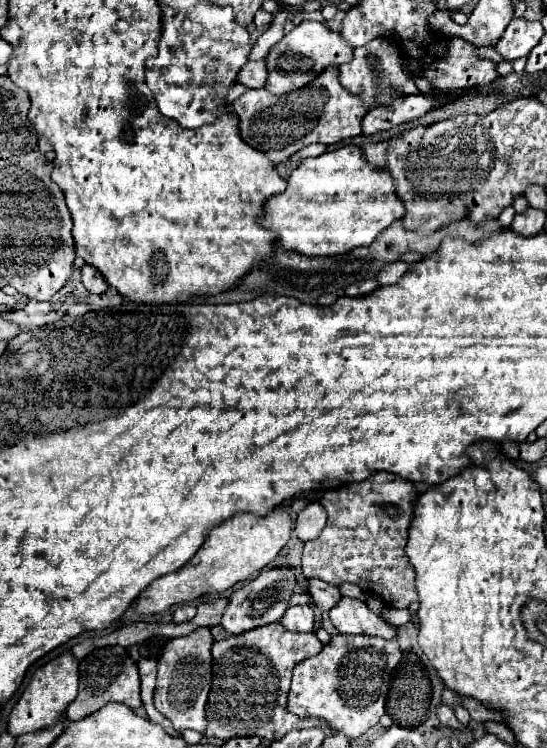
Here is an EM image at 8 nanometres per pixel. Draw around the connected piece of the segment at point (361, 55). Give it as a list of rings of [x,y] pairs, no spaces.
[[[376,38],[376,40],[368,42],[366,46],[354,48],[354,58],[348,64],[340,66],[340,84],[344,88],[348,88],[350,92],[360,94],[366,100],[368,108],[384,104],[386,96],[390,96],[392,88],[400,90],[402,94],[422,94],[416,88],[416,84],[402,72],[398,52],[384,38]]]

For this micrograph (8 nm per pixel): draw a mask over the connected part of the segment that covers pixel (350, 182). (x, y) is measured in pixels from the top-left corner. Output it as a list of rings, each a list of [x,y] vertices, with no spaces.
[[[350,144],[332,152],[324,152],[318,158],[304,158],[288,176],[286,190],[282,194],[270,196],[262,204],[258,224],[262,224],[262,228],[266,230],[270,228],[270,232],[276,234],[278,244],[286,250],[302,252],[304,256],[336,256],[358,246],[370,246],[384,228],[402,218],[402,212],[404,208],[402,202],[398,202],[390,174],[386,174],[386,170],[382,168],[366,164],[366,160],[362,160],[362,150]]]

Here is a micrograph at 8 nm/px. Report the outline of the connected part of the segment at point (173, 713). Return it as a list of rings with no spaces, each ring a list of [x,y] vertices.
[[[196,628],[188,636],[172,638],[158,660],[158,680],[154,692],[154,706],[160,714],[164,714],[176,730],[196,730],[204,732],[208,726],[206,720],[206,704],[212,684],[212,648],[214,638],[210,628]]]

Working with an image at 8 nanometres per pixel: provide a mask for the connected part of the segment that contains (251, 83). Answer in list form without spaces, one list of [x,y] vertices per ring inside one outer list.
[[[246,62],[238,72],[238,82],[246,88],[262,88],[266,80],[266,66],[264,62]]]

